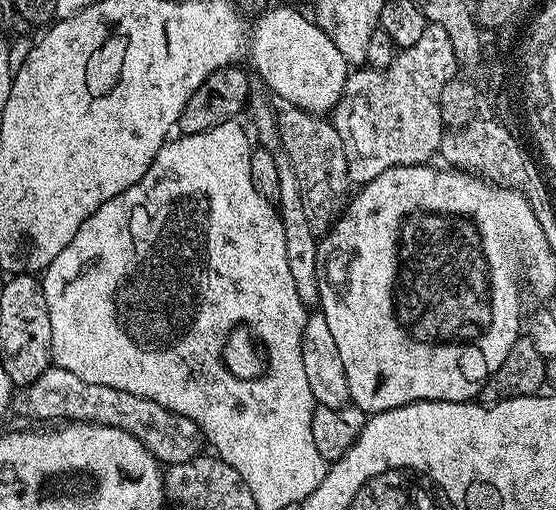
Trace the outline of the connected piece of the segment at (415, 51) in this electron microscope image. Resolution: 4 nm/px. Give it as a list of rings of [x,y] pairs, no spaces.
[[[427,24],[424,35],[420,35],[420,40],[416,43],[412,43],[412,47],[401,50],[398,54],[398,58],[396,58],[388,68],[371,69],[369,67],[358,67],[347,76],[344,91],[340,95],[340,99],[334,104],[332,120],[336,131],[340,135],[340,139],[344,143],[344,155],[348,159],[348,175],[355,186],[364,186],[372,179],[376,179],[376,175],[384,175],[384,171],[388,171],[397,165],[425,165],[431,160],[429,157],[432,156],[437,149],[439,152],[439,150],[443,148],[444,126],[440,117],[438,100],[440,99],[440,91],[443,90],[444,85],[456,77],[456,74],[459,72],[457,69],[460,68],[458,56],[456,55],[454,46],[450,42],[451,36],[452,33],[444,31],[444,27]]]

